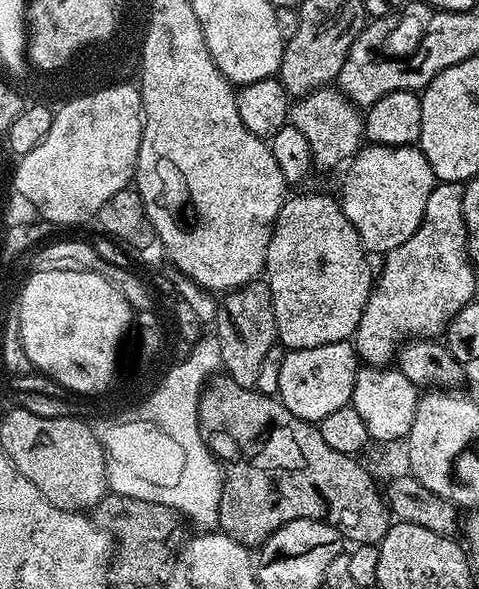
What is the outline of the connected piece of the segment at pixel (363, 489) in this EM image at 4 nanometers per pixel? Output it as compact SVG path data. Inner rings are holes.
M216 376L205 385L204 391L198 395L198 432L204 437L204 444L207 449L211 450L213 455L223 463L223 478L220 488L220 525L219 529L226 536L230 536L238 544L249 548L258 548L265 542L269 536L278 528L290 524L299 518L309 518L325 522L334 527L345 539L349 538L349 543L359 544L362 546L375 546L386 536L390 525L390 511L382 497L381 491L376 490L376 482L371 478L369 467L363 461L357 460L351 454L334 452L326 440L322 440L322 432L313 423L302 420L294 416L288 409L280 403L279 397L271 394L261 394L259 390L238 384L234 379L227 376Z

